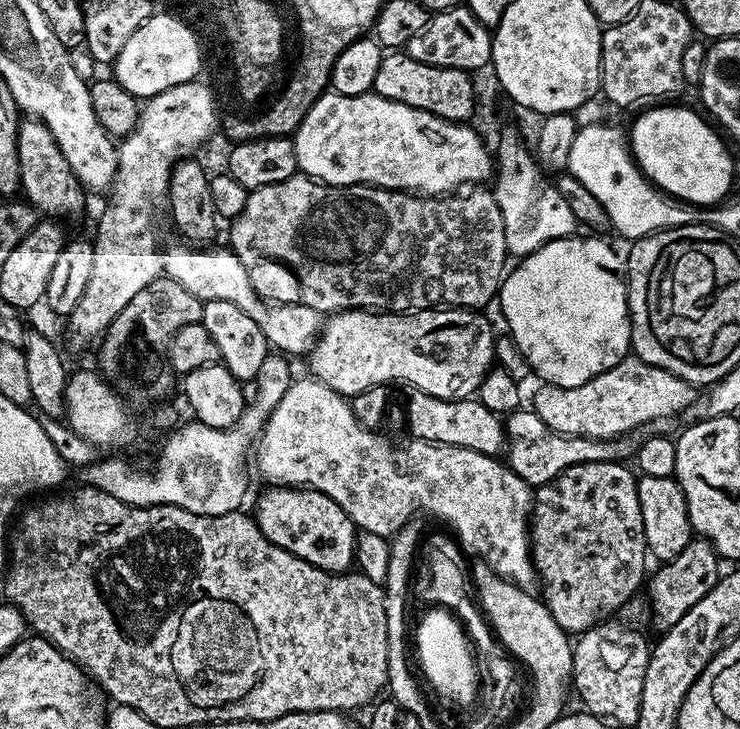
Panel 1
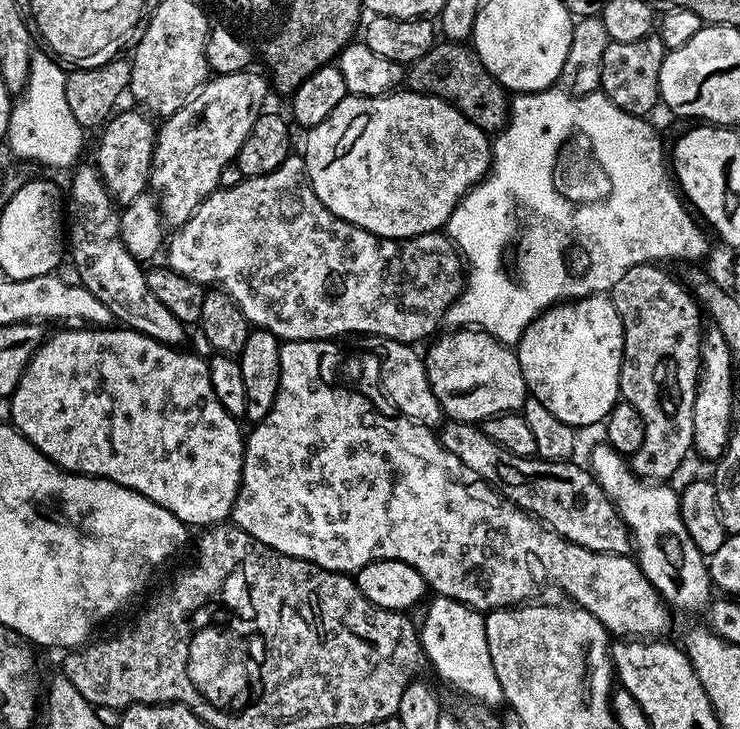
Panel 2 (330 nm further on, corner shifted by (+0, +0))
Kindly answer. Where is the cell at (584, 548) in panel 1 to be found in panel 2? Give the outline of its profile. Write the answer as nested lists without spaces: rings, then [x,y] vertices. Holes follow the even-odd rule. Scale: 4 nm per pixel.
[[[655,263],[639,264],[618,282],[610,293],[614,306],[622,318],[624,331],[624,361],[620,371],[620,394],[627,403],[642,414],[646,422],[646,442],[630,458],[630,467],[637,477],[649,482],[668,482],[671,476],[679,470],[693,451],[694,438],[694,398],[696,385],[700,379],[700,341],[702,327],[700,316],[702,308],[695,295],[679,279],[667,276],[663,267]]]

